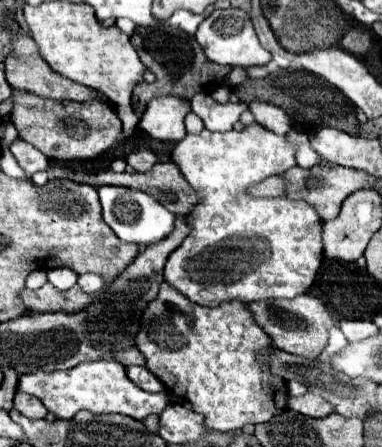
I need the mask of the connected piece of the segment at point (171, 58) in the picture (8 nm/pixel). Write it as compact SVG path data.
M158 24L154 28L136 28L136 32L132 34L132 44L138 50L138 56L142 60L142 64L152 70L156 74L156 82L154 84L138 84L134 88L132 94L132 110L136 112L136 116L142 118L148 102L152 98L158 96L178 96L178 98L186 98L192 100L194 94L200 92L214 92L216 88L220 88L222 84L226 84L230 66L220 66L210 62L200 44L196 42L194 36L188 36L186 32L168 28L164 24Z

